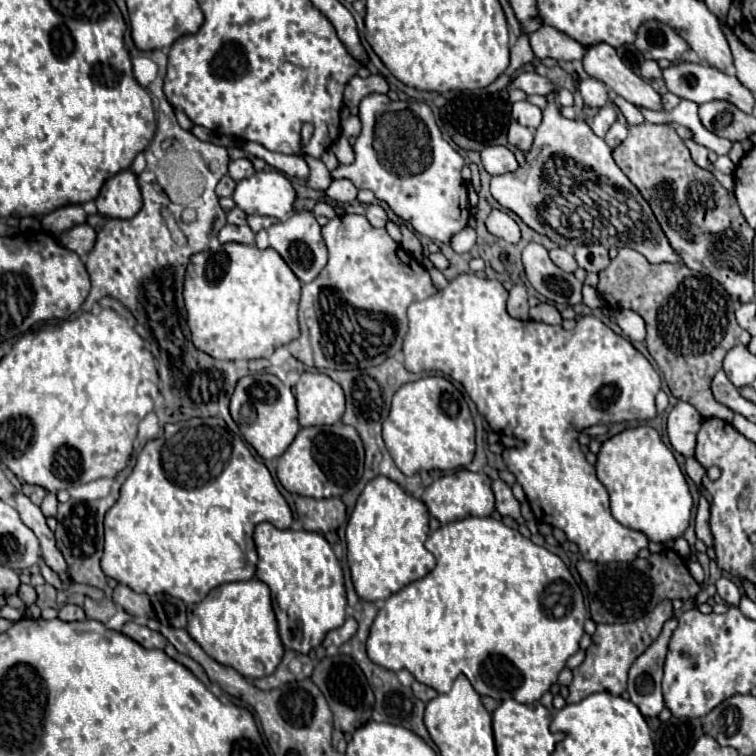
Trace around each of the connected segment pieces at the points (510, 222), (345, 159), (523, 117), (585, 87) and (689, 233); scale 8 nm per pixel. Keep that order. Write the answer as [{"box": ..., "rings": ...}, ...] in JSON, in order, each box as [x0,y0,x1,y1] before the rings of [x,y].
[{"box":[486,209,520,243],"rings":[[[492,209],[488,219],[486,219],[486,229],[490,235],[498,237],[498,239],[504,239],[508,243],[518,243],[520,241],[520,227],[516,225],[516,221],[500,211],[500,209]]]},{"box":[330,135,354,163],"rings":[[[344,135],[338,137],[338,141],[330,147],[330,151],[338,157],[340,163],[352,163],[354,161],[354,151],[352,151],[352,147]]]},{"box":[512,101,542,129],"rings":[[[518,101],[512,105],[512,119],[516,119],[524,127],[536,129],[542,123],[542,111],[530,101]]]},{"box":[580,77,608,107],"rings":[[[588,77],[584,81],[580,81],[580,93],[584,97],[584,103],[588,107],[604,107],[608,105],[608,89],[602,81],[594,79],[594,77]]]},{"box":[612,125,754,303],"rings":[[[628,125],[628,137],[612,151],[616,165],[650,203],[670,245],[682,261],[700,273],[714,277],[730,297],[748,303],[754,297],[750,253],[754,231],[746,223],[736,197],[716,177],[698,167],[684,141],[670,125]]]}]

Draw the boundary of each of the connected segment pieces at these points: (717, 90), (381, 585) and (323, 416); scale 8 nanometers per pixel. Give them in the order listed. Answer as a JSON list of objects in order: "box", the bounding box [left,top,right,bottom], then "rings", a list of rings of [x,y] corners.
[{"box":[662,61,754,113],"rings":[[[678,61],[662,71],[662,79],[664,79],[668,91],[678,95],[680,99],[690,99],[698,105],[706,103],[706,101],[730,101],[744,113],[752,113],[752,107],[754,107],[752,93],[734,75],[722,73],[716,67],[708,67],[702,63],[690,63],[690,61]]]},{"box":[346,477,434,599],"rings":[[[374,477],[368,481],[346,527],[348,565],[356,593],[362,599],[388,599],[434,569],[434,555],[424,547],[430,531],[428,519],[430,515],[426,505],[406,493],[406,489],[402,489],[396,481],[390,481],[388,477]]]},{"box":[296,373,344,425],"rings":[[[302,373],[296,383],[300,425],[334,425],[344,413],[344,393],[322,373]]]}]

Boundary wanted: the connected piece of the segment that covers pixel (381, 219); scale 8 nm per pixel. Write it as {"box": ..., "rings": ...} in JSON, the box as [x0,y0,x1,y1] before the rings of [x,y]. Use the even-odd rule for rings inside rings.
{"box":[366,205,388,227],"rings":[[[368,205],[368,211],[366,211],[366,219],[370,221],[370,225],[374,227],[384,227],[388,217],[386,217],[386,211],[380,207],[380,205]]]}

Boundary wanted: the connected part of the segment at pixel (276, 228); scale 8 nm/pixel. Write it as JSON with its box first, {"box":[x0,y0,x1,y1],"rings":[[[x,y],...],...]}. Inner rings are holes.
{"box":[256,211,326,283],"rings":[[[296,211],[286,221],[280,221],[268,229],[262,229],[256,235],[258,249],[274,249],[282,255],[282,259],[288,263],[288,267],[294,271],[294,275],[302,283],[310,283],[318,277],[318,273],[326,267],[326,245],[320,235],[320,225],[316,223],[314,215],[310,211]]]}

